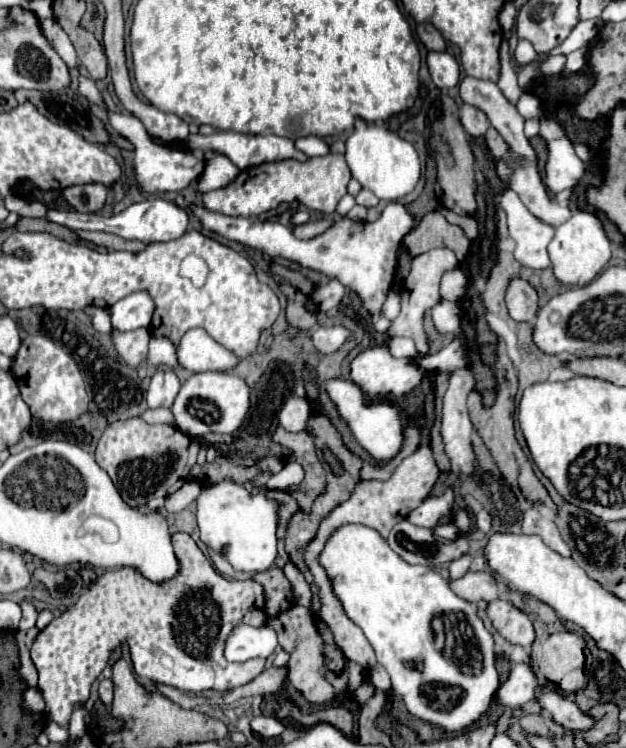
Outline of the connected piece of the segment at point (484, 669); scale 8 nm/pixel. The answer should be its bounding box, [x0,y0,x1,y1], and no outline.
[318,524,500,732]

